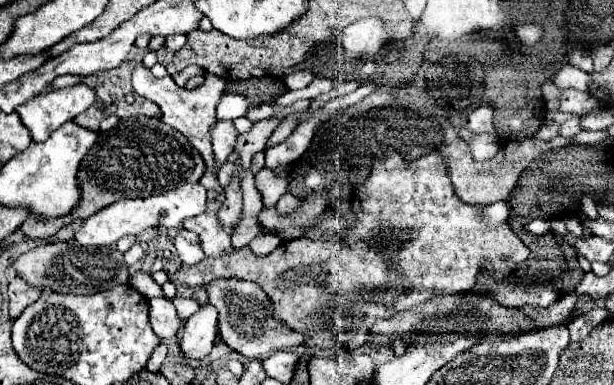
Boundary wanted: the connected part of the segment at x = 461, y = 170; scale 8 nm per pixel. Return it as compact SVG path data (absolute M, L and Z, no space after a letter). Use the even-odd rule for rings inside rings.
M458 138L454 144L444 144L440 148L440 152L448 158L448 174L450 174L450 180L454 184L458 198L468 202L468 204L490 204L496 200L508 200L508 196L512 194L512 190L520 178L520 172L538 154L552 150L552 148L558 148L558 146L564 146L564 138L556 138L552 142L542 142L536 138L524 138L524 140L514 140L514 142L500 146L498 154L492 160L476 162L468 150L468 144Z

